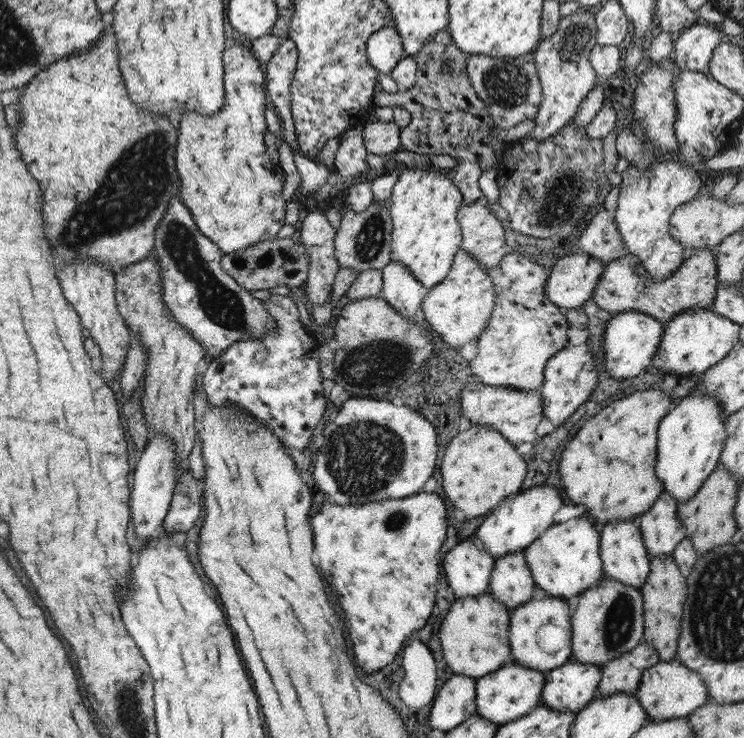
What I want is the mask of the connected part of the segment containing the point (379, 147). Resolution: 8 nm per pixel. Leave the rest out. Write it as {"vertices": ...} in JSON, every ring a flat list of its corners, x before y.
{"vertices":[[391,120,366,122,361,131,369,154,384,156,396,150,400,143,400,128]]}

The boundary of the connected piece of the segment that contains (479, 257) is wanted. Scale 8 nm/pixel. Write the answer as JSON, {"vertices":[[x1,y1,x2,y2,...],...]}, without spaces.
{"vertices":[[485,202,461,205,456,212,456,219,462,234,460,250,470,254,485,270,498,265,508,248,505,245,501,220,485,207]]}

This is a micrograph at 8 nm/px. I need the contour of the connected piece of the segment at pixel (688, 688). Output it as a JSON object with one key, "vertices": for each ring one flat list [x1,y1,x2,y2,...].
{"vertices":[[677,658,670,661,658,661,657,664,642,671,634,695,644,708,649,722,687,717,708,700,708,692,701,676,682,665]]}

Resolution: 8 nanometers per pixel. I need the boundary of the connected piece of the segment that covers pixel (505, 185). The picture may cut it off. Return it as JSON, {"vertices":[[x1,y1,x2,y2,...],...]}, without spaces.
{"vertices":[[569,119,565,126,546,139,538,141,533,137,524,136,518,141,506,144,500,152,495,169,499,191,498,204,507,211,506,220,512,230,530,238,561,240,569,236,569,232,576,226,580,229,584,220,589,219,599,209,595,201,599,190,597,170,603,160,601,144,601,140,589,138,585,127,576,126,573,119]]}

